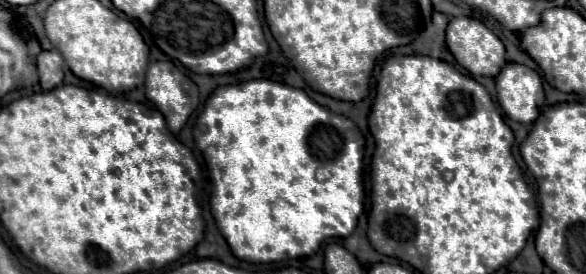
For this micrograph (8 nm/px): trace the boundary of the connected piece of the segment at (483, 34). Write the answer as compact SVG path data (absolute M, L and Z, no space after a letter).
M474 17L450 19L446 45L456 61L472 75L496 77L506 63L504 43Z

